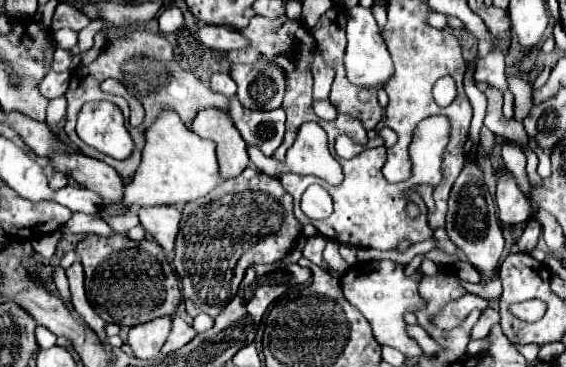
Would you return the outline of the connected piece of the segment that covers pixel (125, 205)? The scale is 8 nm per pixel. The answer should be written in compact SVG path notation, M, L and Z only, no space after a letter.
M162 109L156 121L144 131L144 149L142 161L124 187L124 197L120 203L104 203L104 211L114 217L126 213L130 207L156 207L156 205L184 205L194 201L206 193L210 193L220 183L218 161L216 161L216 145L214 141L202 139L192 133L182 119L170 111Z

